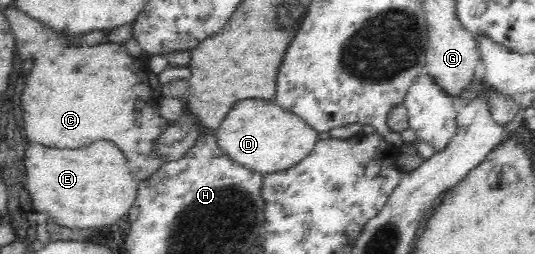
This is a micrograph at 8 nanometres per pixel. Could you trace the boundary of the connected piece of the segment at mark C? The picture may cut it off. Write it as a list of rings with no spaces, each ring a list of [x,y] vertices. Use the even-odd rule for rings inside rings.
[[[97,44],[79,48],[70,46],[67,49],[61,45],[51,51],[51,57],[39,57],[27,75],[21,97],[21,117],[26,139],[61,149],[79,149],[81,145],[89,145],[95,139],[111,139],[127,156],[135,183],[139,186],[151,179],[161,167],[157,157],[153,156],[153,143],[168,124],[159,114],[155,114],[157,108],[153,106],[150,88],[135,89],[135,85],[143,81],[141,77],[135,77],[141,69],[129,69],[135,60],[127,54],[123,44]]]

